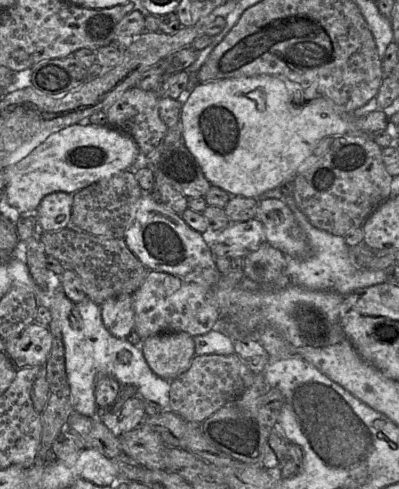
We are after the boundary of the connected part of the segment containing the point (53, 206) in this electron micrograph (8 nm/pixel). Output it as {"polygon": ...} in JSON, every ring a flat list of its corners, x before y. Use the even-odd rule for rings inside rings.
{"polygon":[[58,191,46,195,35,211,40,232,58,231,69,227,73,195]]}

